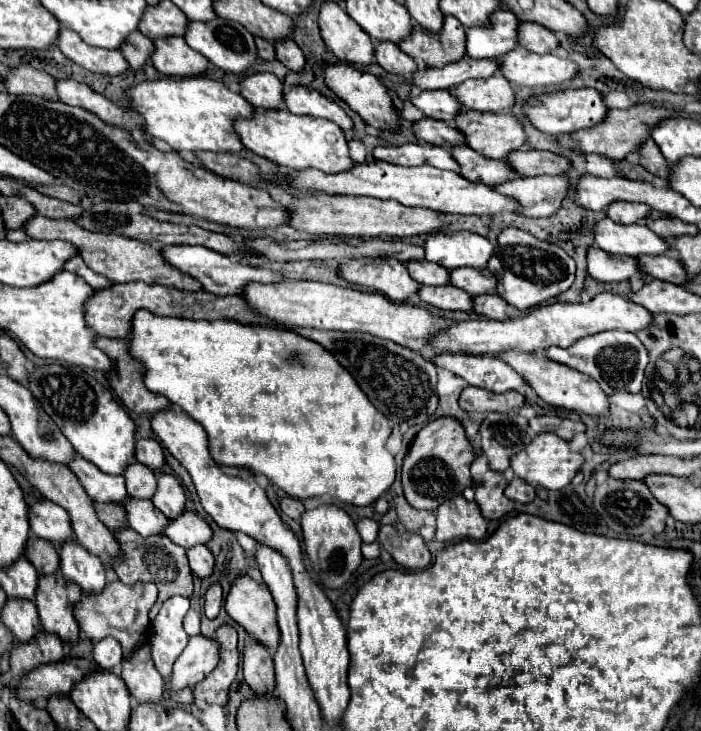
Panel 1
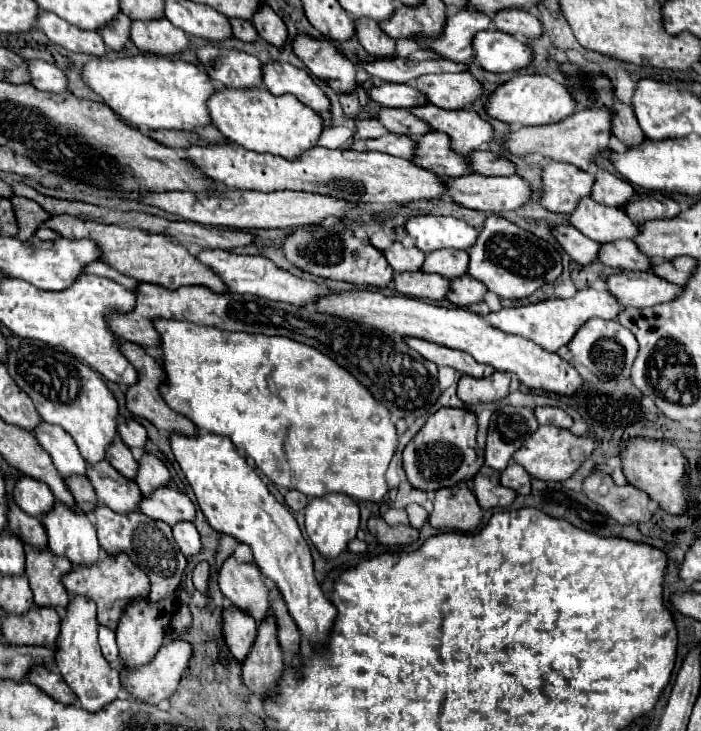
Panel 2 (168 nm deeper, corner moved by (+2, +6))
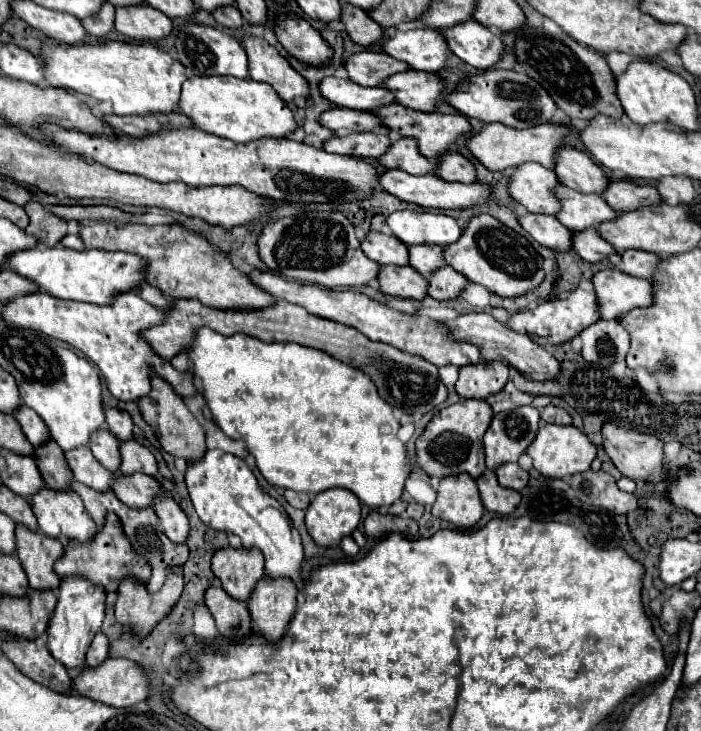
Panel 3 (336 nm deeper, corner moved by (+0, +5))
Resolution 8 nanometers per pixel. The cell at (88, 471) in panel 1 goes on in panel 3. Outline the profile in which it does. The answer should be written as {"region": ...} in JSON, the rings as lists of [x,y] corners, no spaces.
{"region":[[[21,405],[19,409],[15,409],[13,417],[21,425],[23,435],[31,441],[33,447],[49,441],[49,433],[47,433],[47,427],[43,425],[43,419],[39,419],[31,409],[27,409],[27,405]]]}

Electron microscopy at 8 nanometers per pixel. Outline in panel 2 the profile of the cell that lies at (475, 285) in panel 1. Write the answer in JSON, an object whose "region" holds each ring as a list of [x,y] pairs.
{"region":[[[445,248],[441,252],[427,254],[421,270],[431,272],[431,274],[441,274],[449,280],[455,280],[455,278],[465,276],[467,268],[469,268],[469,254],[467,252],[457,252],[457,250]]]}

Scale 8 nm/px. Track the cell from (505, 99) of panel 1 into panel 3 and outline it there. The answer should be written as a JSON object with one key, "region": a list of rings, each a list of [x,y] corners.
{"region":[[[425,71],[395,73],[387,81],[383,81],[383,87],[387,87],[393,93],[395,103],[409,109],[417,109],[417,111],[427,111],[427,113],[435,111],[435,101],[443,95],[443,81],[435,73],[425,73]]]}

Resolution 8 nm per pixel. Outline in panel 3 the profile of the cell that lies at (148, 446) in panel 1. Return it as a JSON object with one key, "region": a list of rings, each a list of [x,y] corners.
{"region":[[[105,407],[105,423],[119,441],[127,441],[133,437],[133,421],[127,411]]]}

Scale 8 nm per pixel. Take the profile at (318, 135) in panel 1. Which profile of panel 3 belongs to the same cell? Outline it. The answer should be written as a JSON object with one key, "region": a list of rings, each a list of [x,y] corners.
{"region":[[[231,75],[185,79],[179,111],[191,119],[193,127],[217,137],[231,139],[235,143],[247,143],[259,137],[285,137],[287,133],[297,129],[291,109],[267,83],[237,79]]]}

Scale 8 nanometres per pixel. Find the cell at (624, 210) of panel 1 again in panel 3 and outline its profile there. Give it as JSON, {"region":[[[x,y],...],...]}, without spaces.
{"region":[[[561,147],[555,155],[555,175],[561,185],[581,193],[603,193],[609,179],[587,153],[573,147]]]}

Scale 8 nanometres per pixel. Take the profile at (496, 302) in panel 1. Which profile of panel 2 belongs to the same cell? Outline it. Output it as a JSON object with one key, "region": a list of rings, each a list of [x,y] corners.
{"region":[[[463,276],[451,282],[451,290],[447,300],[455,306],[471,306],[483,300],[483,296],[487,294],[485,284],[481,284],[479,280],[473,280],[471,276]]]}

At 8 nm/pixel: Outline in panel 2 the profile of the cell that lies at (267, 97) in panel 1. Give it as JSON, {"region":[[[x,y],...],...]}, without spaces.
{"region":[[[213,44],[201,46],[195,50],[199,62],[205,66],[207,74],[215,84],[227,88],[257,88],[263,80],[263,64],[259,58],[237,52],[237,50],[221,50]]]}

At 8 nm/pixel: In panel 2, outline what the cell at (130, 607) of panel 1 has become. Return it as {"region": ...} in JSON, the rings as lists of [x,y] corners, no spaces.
{"region":[[[107,556],[105,560],[97,562],[93,568],[73,568],[67,576],[63,576],[63,586],[69,592],[69,596],[83,596],[97,604],[97,622],[115,630],[121,616],[125,614],[125,608],[129,602],[137,598],[149,596],[149,576],[141,572],[127,556]]]}

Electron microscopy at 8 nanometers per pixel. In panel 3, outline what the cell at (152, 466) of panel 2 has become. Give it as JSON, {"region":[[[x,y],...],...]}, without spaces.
{"region":[[[135,439],[123,441],[119,443],[119,451],[121,451],[121,471],[123,473],[147,473],[147,475],[155,475],[157,473],[157,463],[153,453],[139,445]]]}

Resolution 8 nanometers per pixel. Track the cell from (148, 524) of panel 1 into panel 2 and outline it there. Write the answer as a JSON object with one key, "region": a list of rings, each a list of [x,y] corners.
{"region":[[[107,460],[89,466],[89,480],[99,500],[113,512],[131,514],[139,510],[139,502],[143,498],[139,486],[133,480],[121,476]]]}

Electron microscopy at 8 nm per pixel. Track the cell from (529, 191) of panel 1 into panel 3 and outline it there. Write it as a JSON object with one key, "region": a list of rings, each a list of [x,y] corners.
{"region":[[[389,169],[385,173],[381,173],[379,177],[379,187],[391,195],[395,195],[401,201],[409,201],[421,207],[433,207],[433,209],[465,209],[477,203],[487,201],[489,197],[489,189],[487,185],[479,185],[479,183],[447,183],[447,181],[439,181],[439,177],[435,177],[433,173],[427,175],[409,175],[403,173],[399,169]]]}

